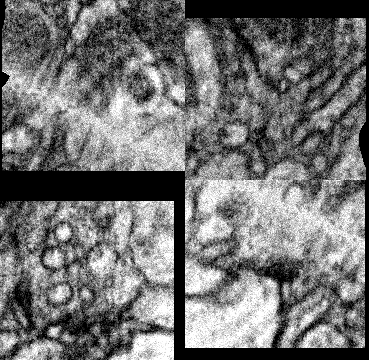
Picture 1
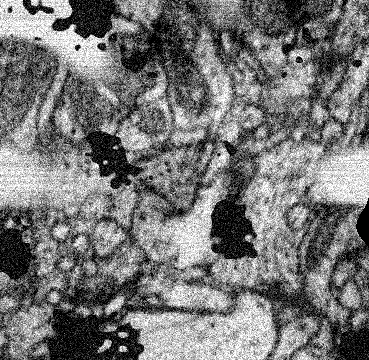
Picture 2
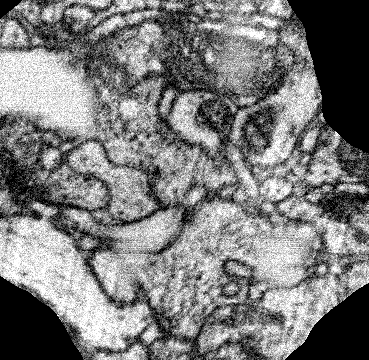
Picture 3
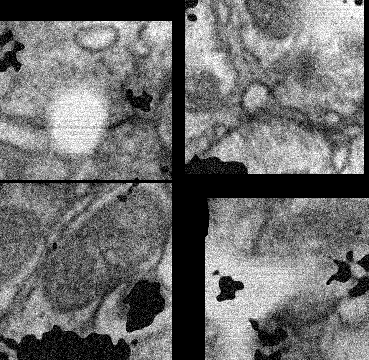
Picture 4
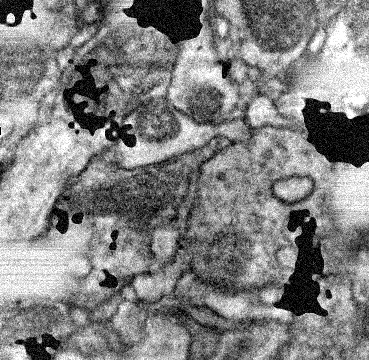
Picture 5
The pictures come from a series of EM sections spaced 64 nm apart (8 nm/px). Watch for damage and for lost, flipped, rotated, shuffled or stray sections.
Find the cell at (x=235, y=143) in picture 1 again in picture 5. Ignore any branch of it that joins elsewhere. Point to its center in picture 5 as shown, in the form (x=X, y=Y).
(x=261, y=112)

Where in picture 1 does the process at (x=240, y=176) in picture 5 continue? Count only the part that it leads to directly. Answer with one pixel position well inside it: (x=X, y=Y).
(x=282, y=224)

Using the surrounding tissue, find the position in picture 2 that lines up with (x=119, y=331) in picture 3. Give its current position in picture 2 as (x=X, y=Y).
(x=261, y=334)

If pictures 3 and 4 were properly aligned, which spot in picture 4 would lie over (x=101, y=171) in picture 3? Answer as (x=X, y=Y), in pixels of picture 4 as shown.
(x=321, y=261)

